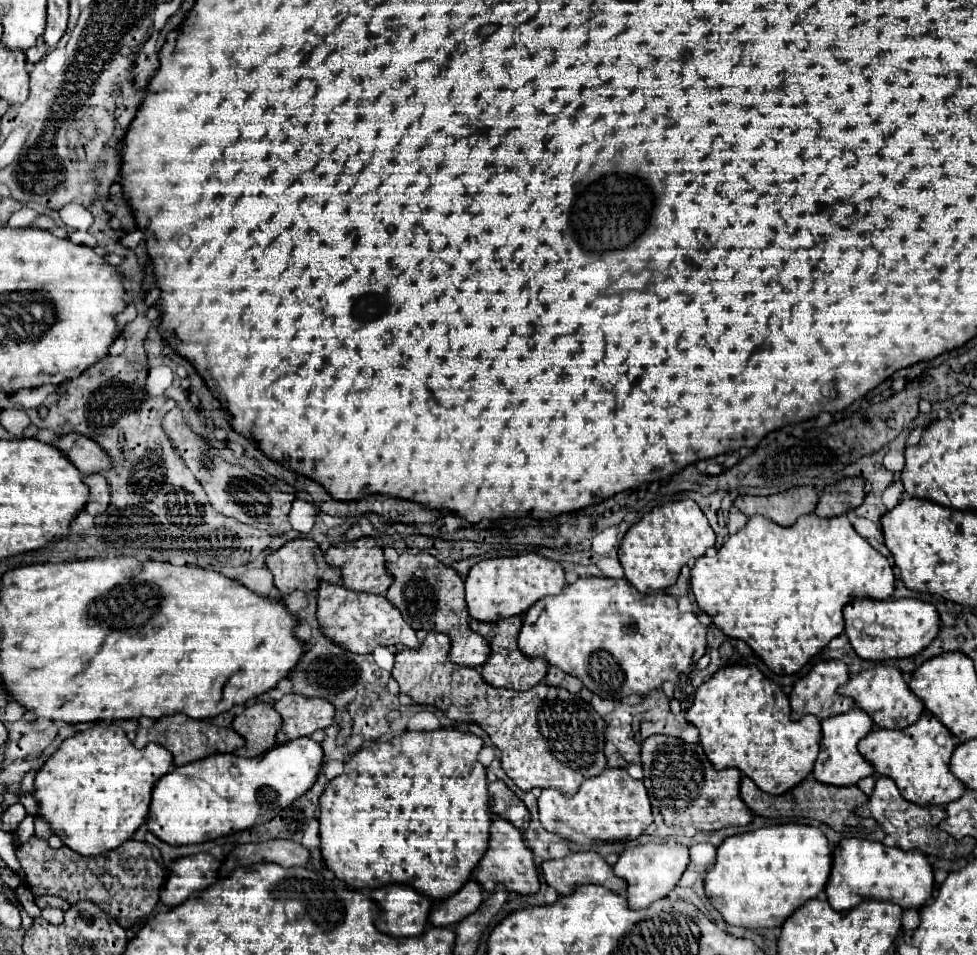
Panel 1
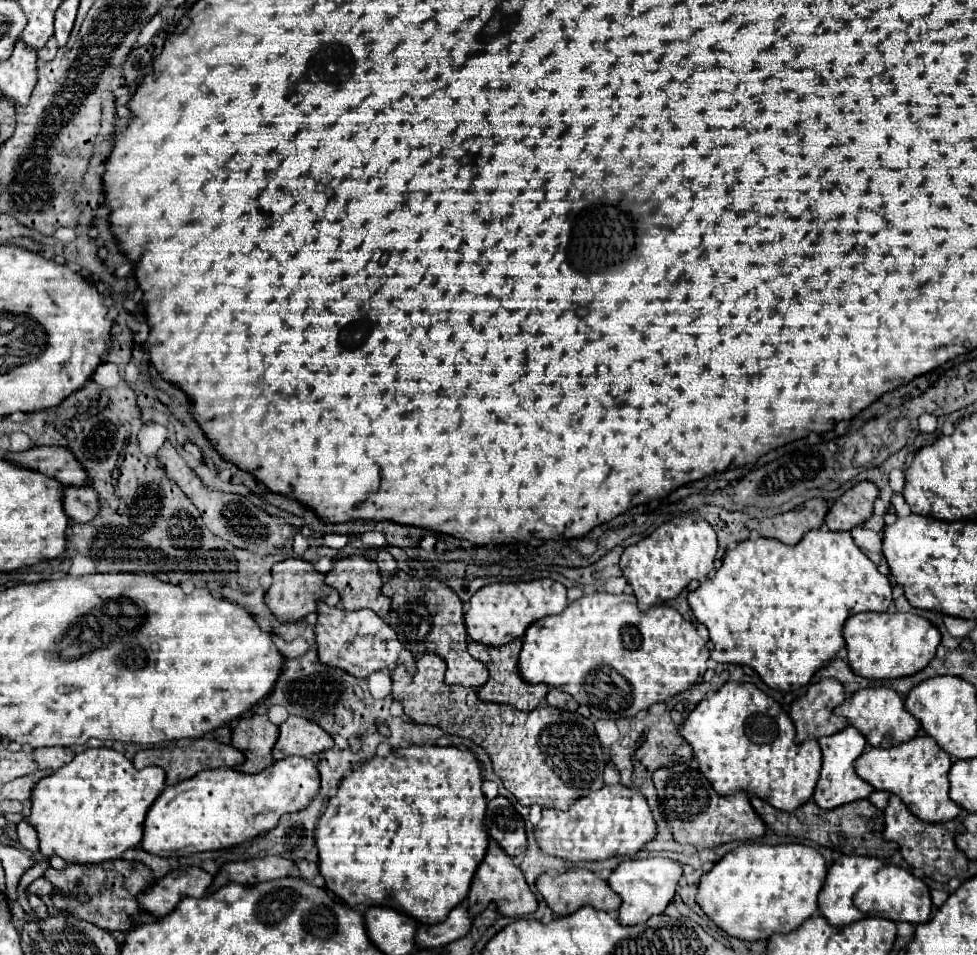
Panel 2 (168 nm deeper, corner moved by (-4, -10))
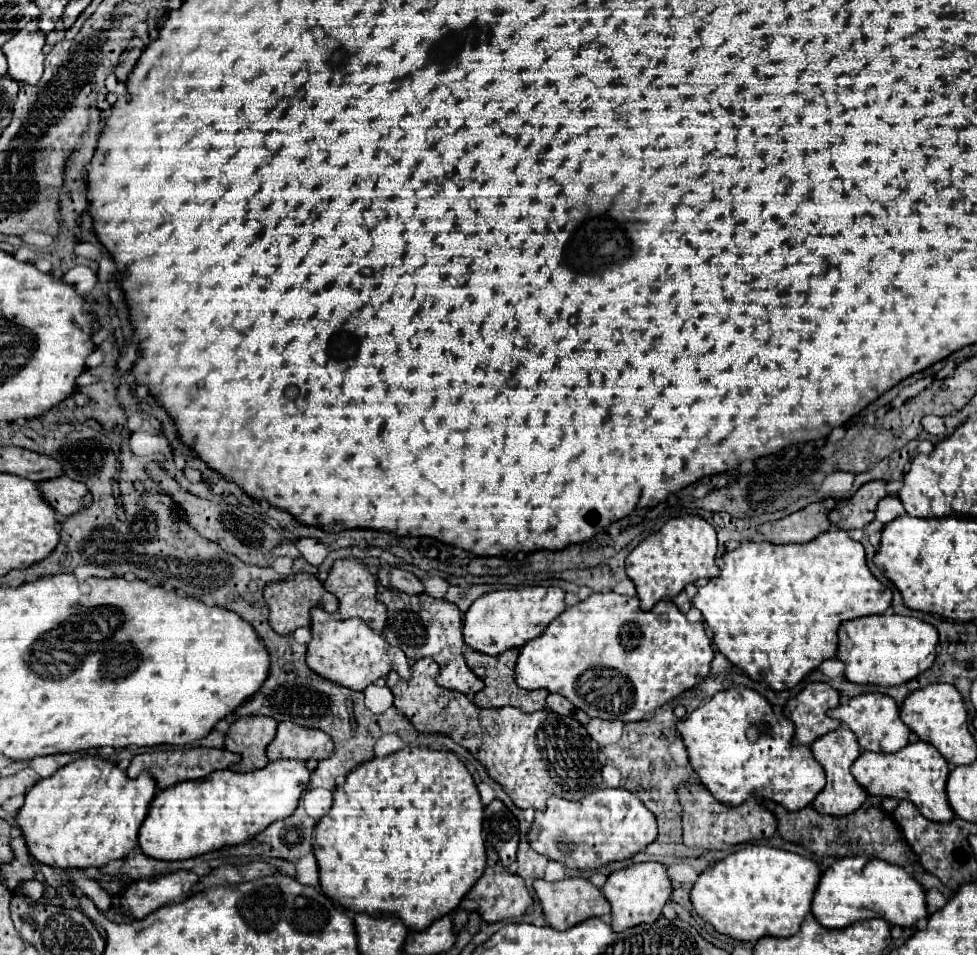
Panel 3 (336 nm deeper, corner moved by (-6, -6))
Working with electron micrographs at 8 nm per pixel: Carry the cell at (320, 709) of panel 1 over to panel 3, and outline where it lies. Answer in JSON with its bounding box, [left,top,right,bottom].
[266,722,332,762]

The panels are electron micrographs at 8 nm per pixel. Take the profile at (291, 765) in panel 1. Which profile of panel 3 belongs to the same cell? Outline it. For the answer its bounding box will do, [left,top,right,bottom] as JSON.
[138,760,310,860]

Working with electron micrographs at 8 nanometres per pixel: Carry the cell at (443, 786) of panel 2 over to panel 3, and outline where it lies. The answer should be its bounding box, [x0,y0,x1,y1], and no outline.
[314,746,486,930]

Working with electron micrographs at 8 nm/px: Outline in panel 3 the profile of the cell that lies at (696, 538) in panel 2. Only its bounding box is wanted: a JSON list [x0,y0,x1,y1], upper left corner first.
[626,514,720,612]

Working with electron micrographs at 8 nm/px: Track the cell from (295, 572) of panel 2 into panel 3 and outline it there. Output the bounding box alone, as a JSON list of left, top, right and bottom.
[264,574,338,634]

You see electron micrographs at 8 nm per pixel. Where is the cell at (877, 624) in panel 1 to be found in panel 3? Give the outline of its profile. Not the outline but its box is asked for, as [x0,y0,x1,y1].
[836,614,936,686]

